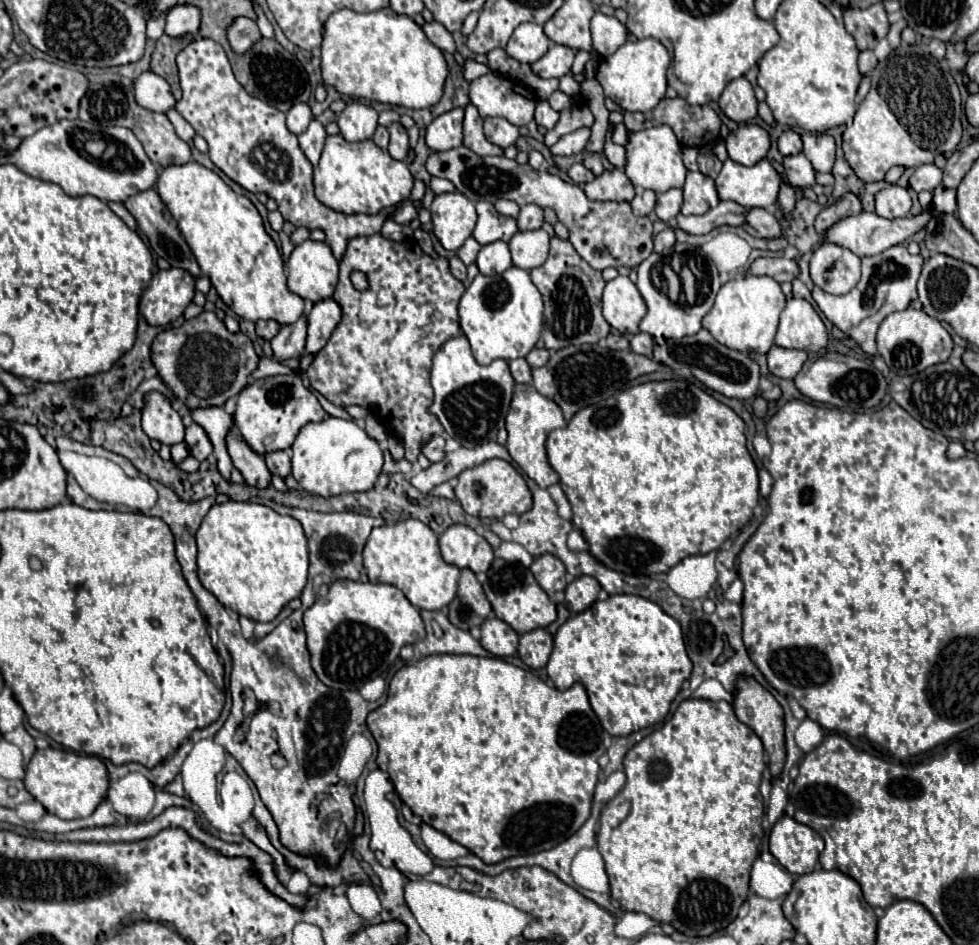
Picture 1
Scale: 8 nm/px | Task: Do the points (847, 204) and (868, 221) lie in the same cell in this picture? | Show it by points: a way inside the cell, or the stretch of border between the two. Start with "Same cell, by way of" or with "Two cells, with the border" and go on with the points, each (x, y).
Two cells, with the border (824, 235), (839, 220), (864, 211)

